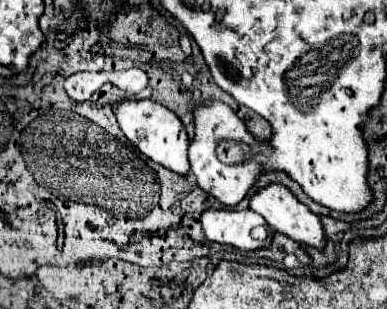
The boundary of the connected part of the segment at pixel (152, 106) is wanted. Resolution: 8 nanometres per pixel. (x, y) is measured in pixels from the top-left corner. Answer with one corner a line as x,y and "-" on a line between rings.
143,99
143,101
123,101
123,103
117,103
113,107
115,111
115,117
119,121
119,127
121,131
125,133
125,137
151,161
171,169
173,173
177,175
183,175
187,177
191,167
189,167
189,159
187,159
187,147
189,147
189,137
187,137
187,131
183,127
183,123
179,121
179,117
169,111
167,107
155,103
155,101
149,101
149,99

